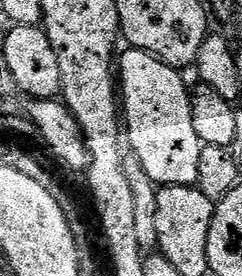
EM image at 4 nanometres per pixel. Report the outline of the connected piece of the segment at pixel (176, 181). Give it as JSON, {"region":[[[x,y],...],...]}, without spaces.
{"region":[[[131,47],[125,48],[125,53],[118,57],[118,89],[122,94],[122,121],[126,126],[126,141],[132,144],[130,147],[131,152],[136,154],[141,161],[141,165],[146,171],[146,175],[155,182],[157,186],[163,187],[166,185],[196,185],[198,179],[198,159],[200,158],[200,151],[202,148],[202,142],[198,139],[198,131],[194,131],[194,119],[192,118],[192,99],[190,96],[190,89],[184,86],[184,81],[181,70],[172,68],[171,65],[165,63],[165,61],[158,60],[154,55],[150,55],[146,51],[141,49],[134,49]]]}

